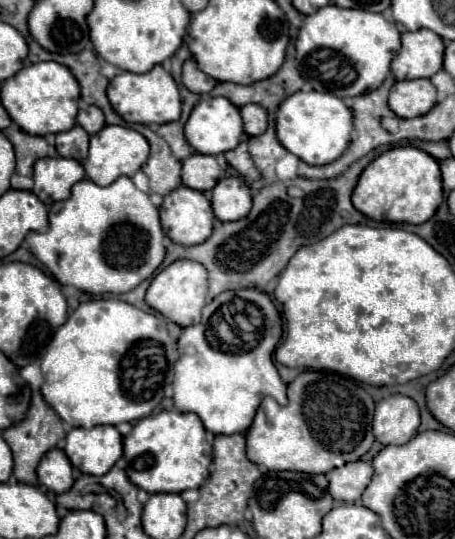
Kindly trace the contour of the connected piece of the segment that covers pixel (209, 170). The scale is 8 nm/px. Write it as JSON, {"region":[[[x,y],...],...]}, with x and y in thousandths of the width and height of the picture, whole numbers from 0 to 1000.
{"region":[[[424,286],[411,297],[402,297],[402,315],[398,315],[398,334],[407,345],[420,345],[424,353],[464,353],[481,330],[490,327],[473,289],[455,286]]]}

